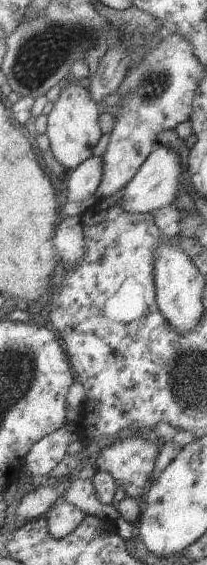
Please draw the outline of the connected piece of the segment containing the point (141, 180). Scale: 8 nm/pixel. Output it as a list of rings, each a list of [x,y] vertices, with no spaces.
[[[156,146],[147,162],[140,168],[139,173],[127,185],[125,197],[120,203],[127,212],[138,212],[139,214],[147,214],[166,206],[172,206],[178,199],[178,193],[182,190],[180,183],[182,184],[183,177],[180,155],[176,151],[172,151],[170,147]]]

